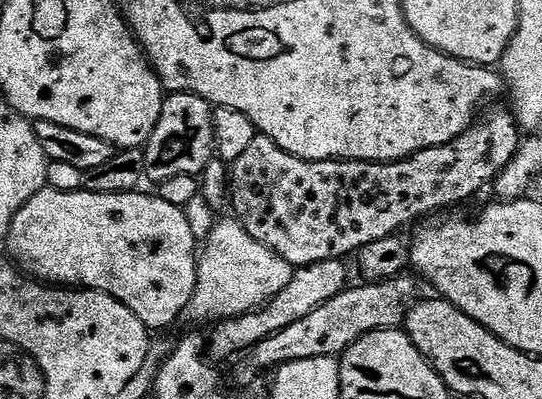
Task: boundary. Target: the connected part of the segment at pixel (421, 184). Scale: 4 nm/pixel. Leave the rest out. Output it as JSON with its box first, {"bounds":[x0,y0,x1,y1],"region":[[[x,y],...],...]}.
{"bounds":[229,108,520,268],"region":[[[494,108],[491,112],[485,112],[483,111],[475,119],[474,123],[452,142],[448,142],[444,146],[420,150],[408,158],[391,160],[388,164],[374,164],[370,160],[301,160],[284,150],[280,150],[280,146],[276,146],[276,142],[272,142],[272,138],[259,134],[252,142],[252,146],[248,146],[248,150],[244,150],[244,154],[240,154],[240,158],[236,158],[236,162],[230,168],[229,203],[232,205],[232,208],[234,204],[235,213],[233,212],[233,215],[238,223],[244,226],[244,230],[248,230],[248,234],[252,234],[252,238],[256,238],[256,242],[260,242],[264,246],[268,246],[276,254],[280,254],[280,258],[284,258],[294,268],[303,268],[309,264],[324,262],[325,260],[341,260],[353,257],[361,248],[368,246],[368,242],[376,242],[380,238],[388,238],[401,233],[403,231],[401,228],[409,220],[416,220],[420,216],[426,216],[429,212],[436,211],[437,208],[450,208],[453,204],[462,204],[465,200],[472,199],[481,188],[489,189],[493,185],[494,179],[505,170],[508,162],[512,162],[512,158],[516,154],[520,143],[520,135],[518,136],[520,125],[513,111],[506,109],[505,112],[502,108]]]}

